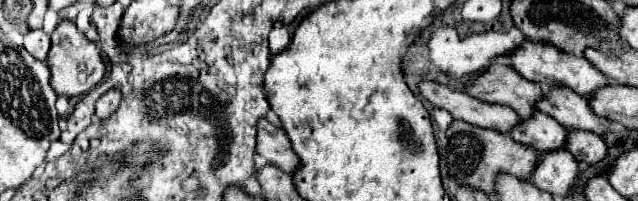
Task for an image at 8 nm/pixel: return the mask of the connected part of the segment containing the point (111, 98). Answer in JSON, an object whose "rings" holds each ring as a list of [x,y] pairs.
{"rings":[[[113,87],[113,89],[109,89],[103,97],[99,97],[99,101],[97,101],[97,117],[99,119],[107,119],[111,113],[115,113],[117,111],[117,107],[119,107],[119,101],[121,101],[121,91],[117,89],[117,87]]]}

